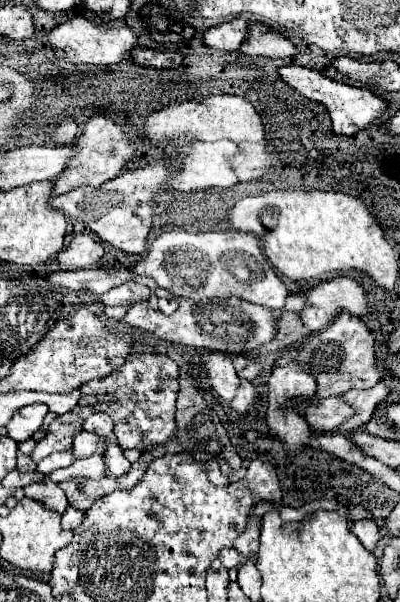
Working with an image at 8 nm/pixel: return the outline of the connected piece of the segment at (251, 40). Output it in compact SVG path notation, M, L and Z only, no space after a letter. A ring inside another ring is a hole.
M248 23L248 35L240 51L246 55L262 55L270 59L286 59L294 57L298 49L284 37L278 37L276 31L262 23Z

